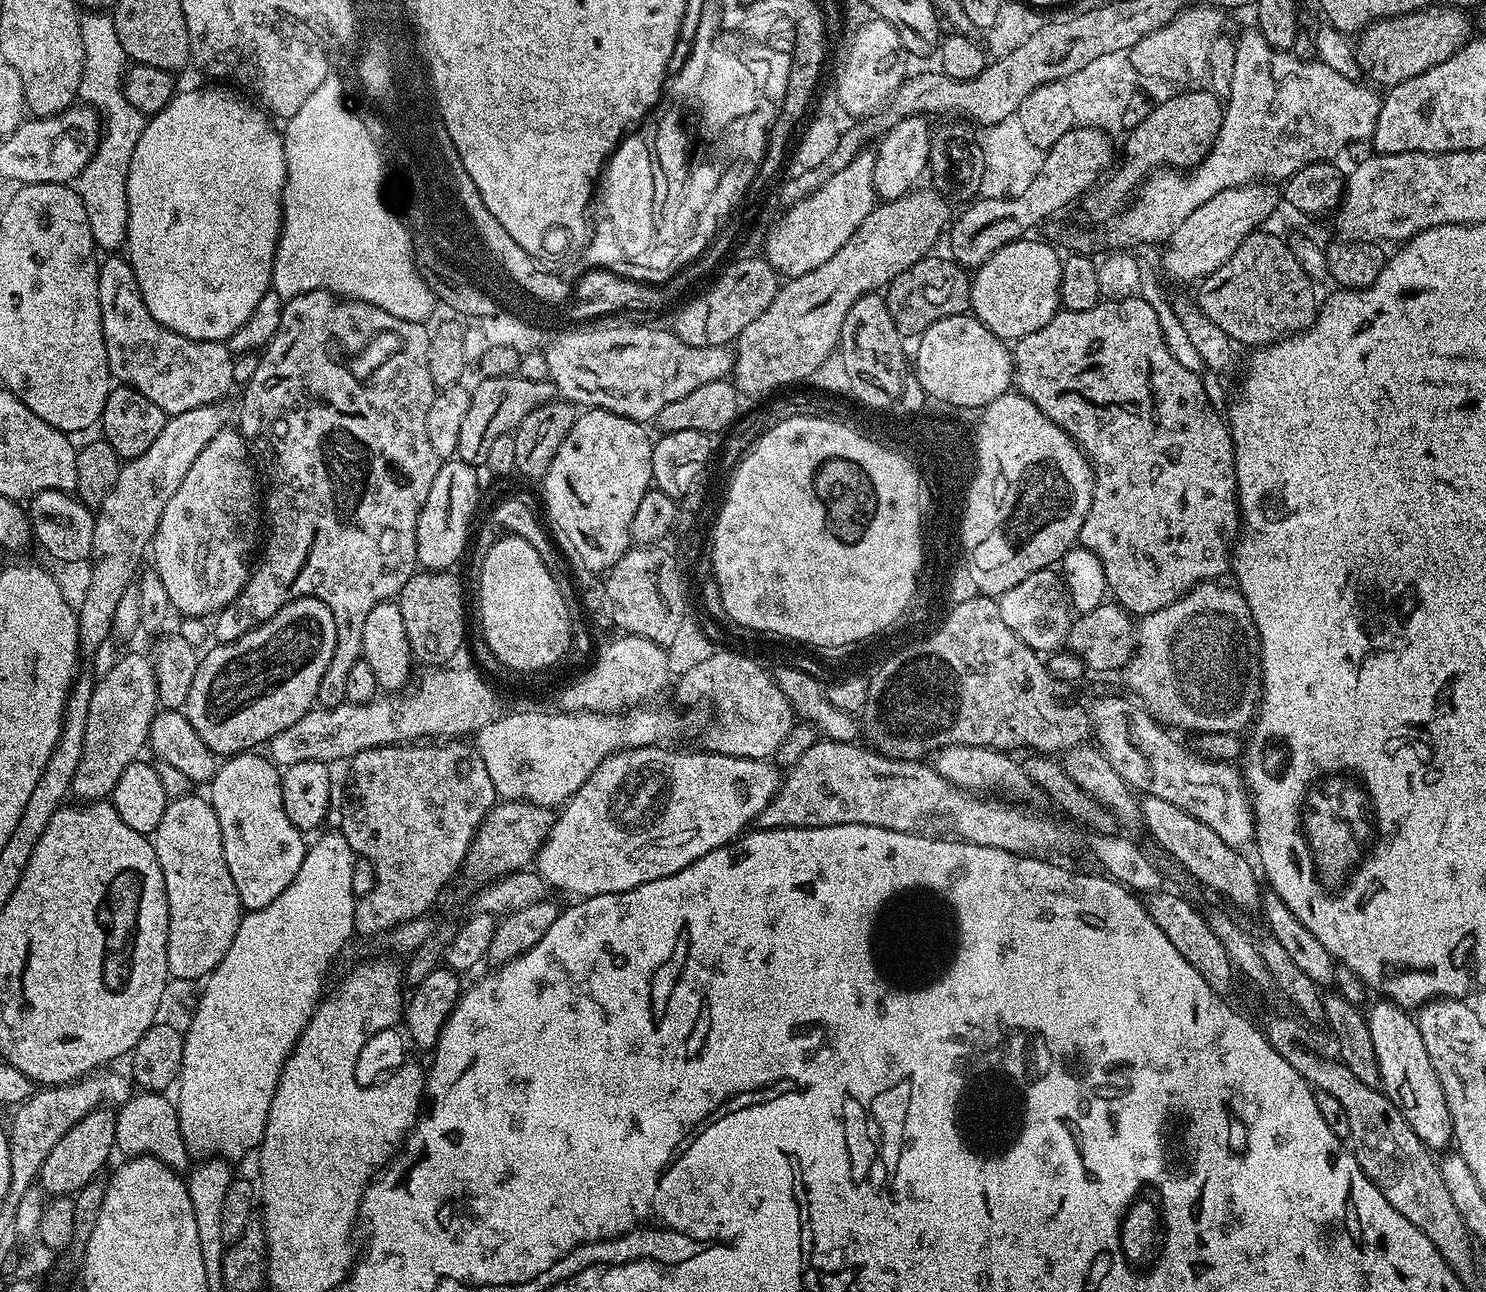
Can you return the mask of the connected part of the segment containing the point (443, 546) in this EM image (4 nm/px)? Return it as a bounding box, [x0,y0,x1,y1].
[416,458,480,572]

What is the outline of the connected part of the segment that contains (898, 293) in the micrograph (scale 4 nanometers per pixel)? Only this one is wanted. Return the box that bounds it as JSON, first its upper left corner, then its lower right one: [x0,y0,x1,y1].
[886,255,972,334]

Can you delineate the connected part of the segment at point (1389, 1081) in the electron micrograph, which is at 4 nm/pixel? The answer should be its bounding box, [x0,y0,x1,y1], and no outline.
[1366,998,1454,1149]

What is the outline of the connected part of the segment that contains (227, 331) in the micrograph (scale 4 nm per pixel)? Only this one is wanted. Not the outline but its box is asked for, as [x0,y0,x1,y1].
[126,87,288,342]

